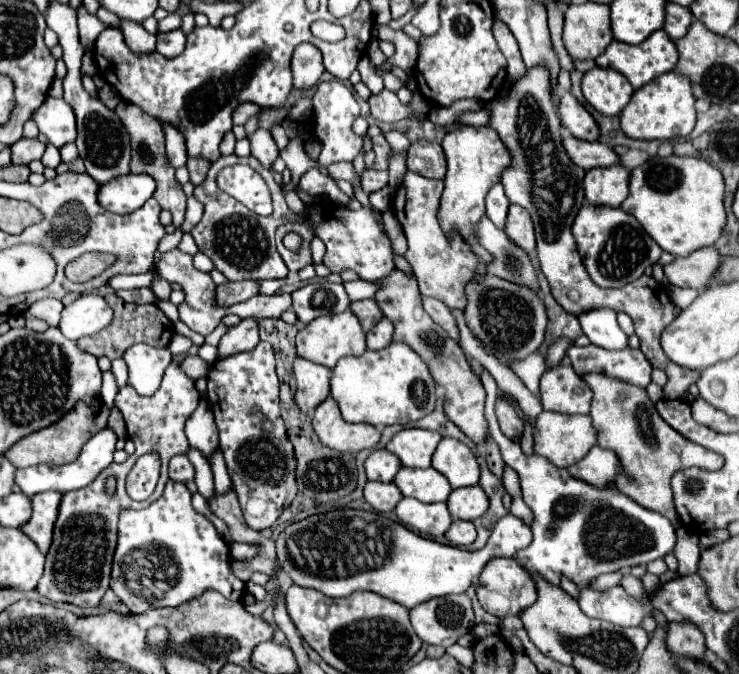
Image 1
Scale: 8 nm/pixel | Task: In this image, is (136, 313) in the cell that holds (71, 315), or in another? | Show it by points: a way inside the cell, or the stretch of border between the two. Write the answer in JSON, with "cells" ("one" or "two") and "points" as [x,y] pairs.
{"cells":"two","points":[[77,341],[80,338],[93,336],[96,332],[100,332],[100,330],[108,327],[108,324],[111,324],[113,310],[108,306],[104,297]]}

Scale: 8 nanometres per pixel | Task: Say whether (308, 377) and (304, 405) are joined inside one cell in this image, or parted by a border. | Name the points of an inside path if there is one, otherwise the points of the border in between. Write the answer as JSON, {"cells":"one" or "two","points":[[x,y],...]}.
{"cells":"one","points":[[309,391]]}

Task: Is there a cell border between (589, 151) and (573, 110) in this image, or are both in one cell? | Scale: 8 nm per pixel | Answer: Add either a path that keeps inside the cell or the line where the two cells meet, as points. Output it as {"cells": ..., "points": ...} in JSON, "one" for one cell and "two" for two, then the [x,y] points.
{"cells":"two","points":[[562,126],[564,126],[564,128],[567,128],[570,131],[570,134],[572,134],[572,136],[575,136],[580,140],[599,141]]}

